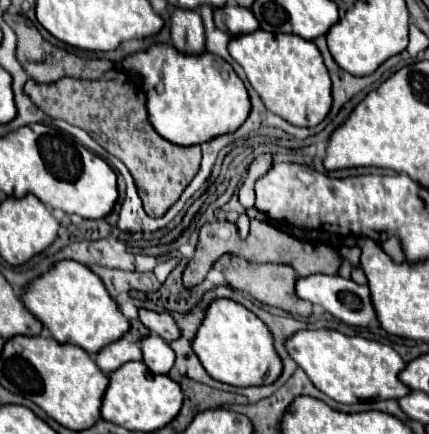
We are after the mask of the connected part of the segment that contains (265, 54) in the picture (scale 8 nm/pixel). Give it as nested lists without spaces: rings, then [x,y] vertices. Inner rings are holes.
[[[263,29],[233,37],[231,57],[245,69],[249,83],[263,99],[265,107],[297,127],[315,127],[331,111],[331,79],[315,43],[299,35],[267,33]]]

